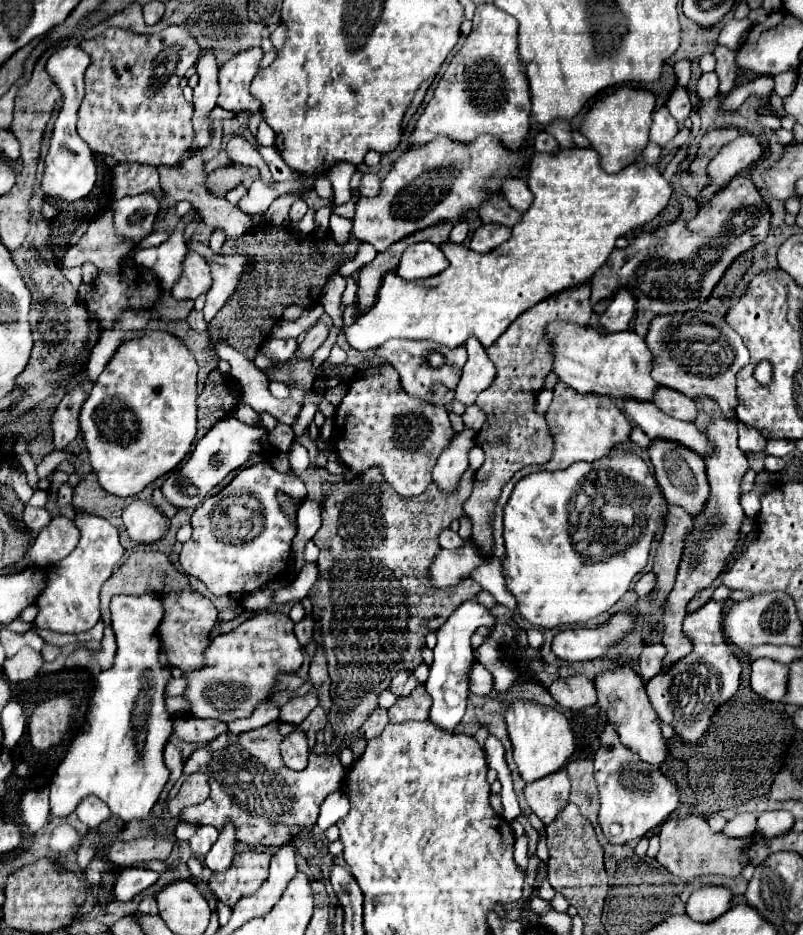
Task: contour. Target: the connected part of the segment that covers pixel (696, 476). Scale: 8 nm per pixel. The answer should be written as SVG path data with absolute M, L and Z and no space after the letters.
M661 438L651 440L651 444L647 446L647 454L649 454L649 460L655 468L657 484L661 486L667 502L685 508L691 516L701 512L701 504L705 504L705 496L709 494L709 484L705 480L705 462L703 462L703 458L697 452L689 450L687 446L683 446L679 442L661 440Z

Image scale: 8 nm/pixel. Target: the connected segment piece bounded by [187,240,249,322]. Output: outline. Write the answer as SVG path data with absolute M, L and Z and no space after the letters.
M187 240L187 250L193 250L197 254L201 254L211 268L213 284L207 292L207 302L205 302L205 308L203 308L205 322L211 322L215 318L215 314L219 312L219 308L225 304L225 300L235 290L243 270L249 264L249 258L239 256L239 254L235 254L235 256L219 254L217 256L217 254L211 252L209 246L205 246L203 242L197 242L197 240Z

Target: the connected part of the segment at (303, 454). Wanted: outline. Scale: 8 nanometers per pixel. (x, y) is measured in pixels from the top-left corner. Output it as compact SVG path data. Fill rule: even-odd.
M291 442L289 446L289 452L287 452L287 458L289 458L289 464L291 464L291 470L295 474L303 474L309 466L311 466L311 460L309 460L309 454L307 454L307 448L299 442Z

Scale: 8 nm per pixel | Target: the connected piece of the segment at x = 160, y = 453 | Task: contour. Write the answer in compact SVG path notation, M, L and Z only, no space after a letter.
M153 330L149 336L141 336L141 338L133 338L123 342L113 358L109 360L109 364L105 366L105 370L99 374L99 378L93 382L93 390L89 394L89 398L85 400L83 408L81 408L81 416L79 416L79 424L83 430L83 438L85 438L85 446L89 452L89 462L93 466L93 470L97 472L99 484L109 492L109 494L117 494L117 496L133 496L137 492L141 492L147 484L151 484L153 480L157 480L159 476L163 476L165 472L173 470L191 450L191 444L195 440L195 432L197 432L197 362L193 358L193 354L189 352L189 348L185 346L185 342L181 338L177 338L175 334L167 332L167 330Z

